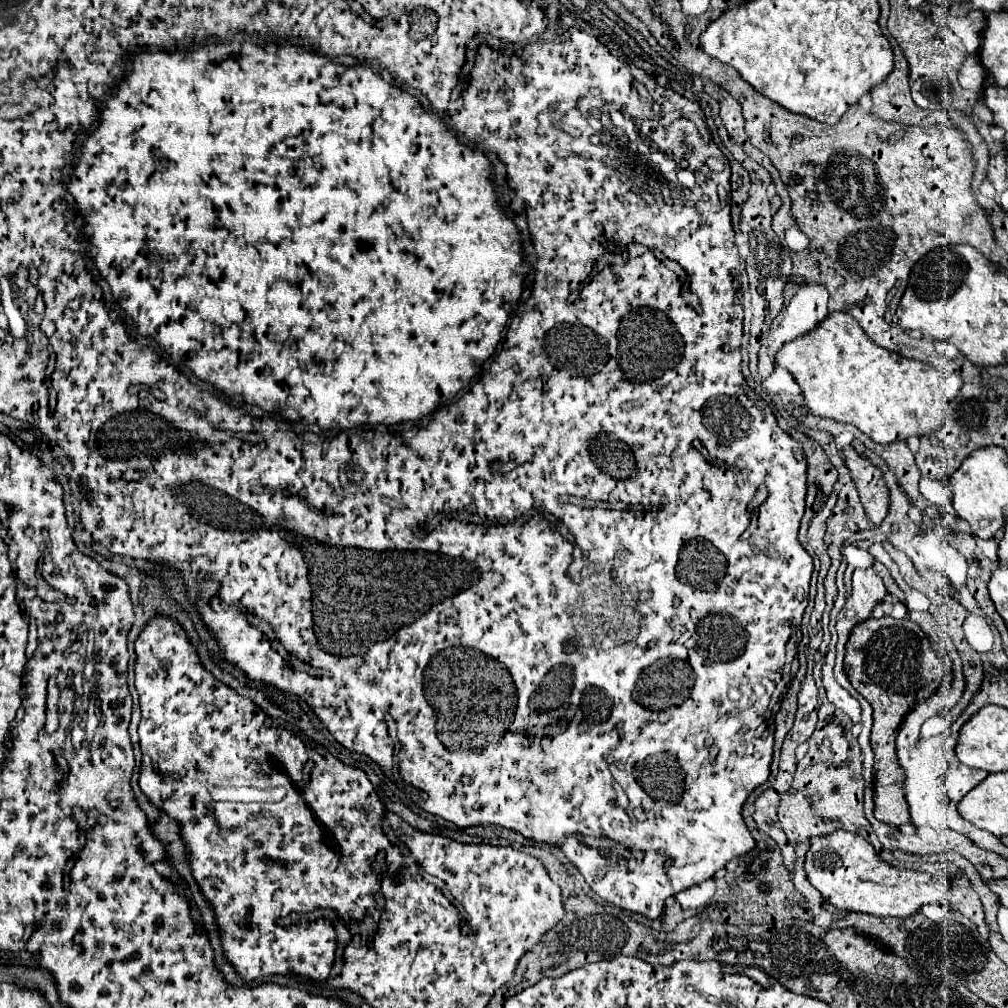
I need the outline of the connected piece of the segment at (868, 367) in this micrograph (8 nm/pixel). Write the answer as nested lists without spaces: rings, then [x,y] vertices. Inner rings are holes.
[[[830,313],[812,333],[802,335],[790,343],[784,343],[776,353],[776,365],[790,371],[802,389],[806,407],[818,415],[840,423],[850,423],[868,435],[874,443],[888,445],[894,441],[906,441],[910,437],[922,437],[942,427],[946,421],[946,405],[958,395],[962,379],[936,371],[934,367],[904,359],[898,353],[890,353],[872,343],[856,319],[848,313]]]

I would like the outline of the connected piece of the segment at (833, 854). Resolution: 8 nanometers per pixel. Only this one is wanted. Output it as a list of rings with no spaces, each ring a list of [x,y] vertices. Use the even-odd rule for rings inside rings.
[[[834,831],[824,837],[812,837],[804,871],[812,887],[822,893],[826,903],[842,911],[868,913],[874,917],[910,917],[922,905],[940,903],[950,887],[948,879],[888,865],[866,839],[848,831]]]

